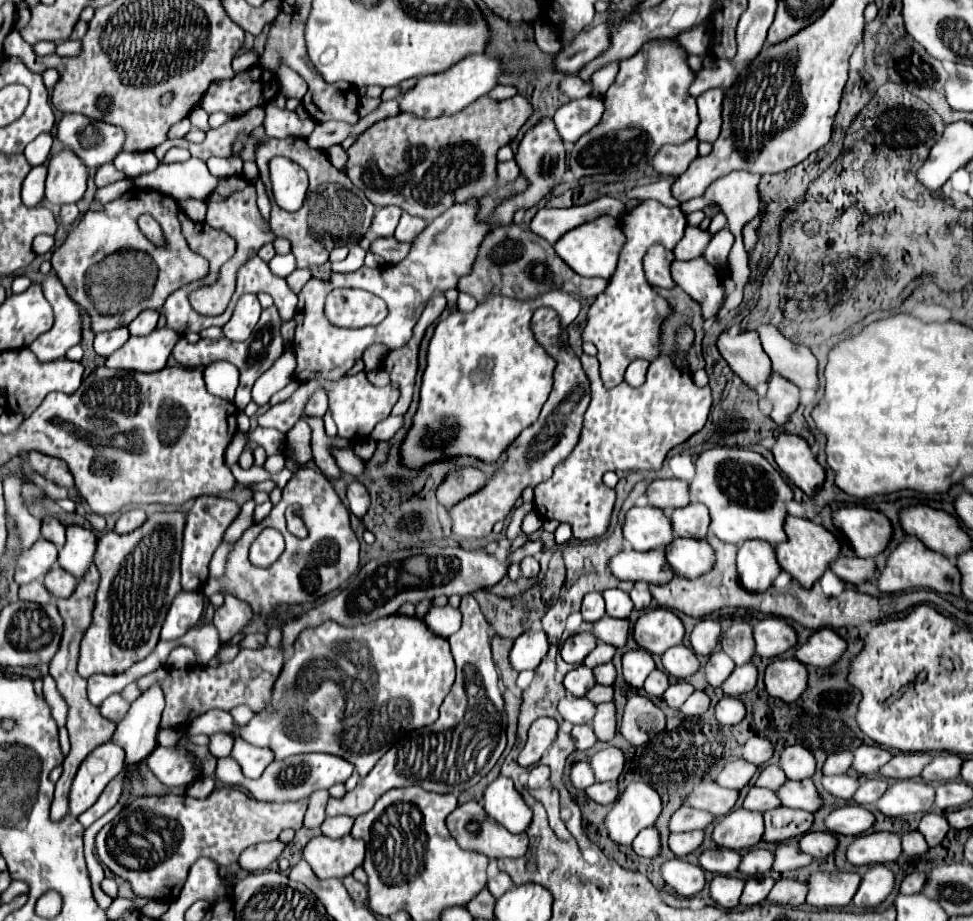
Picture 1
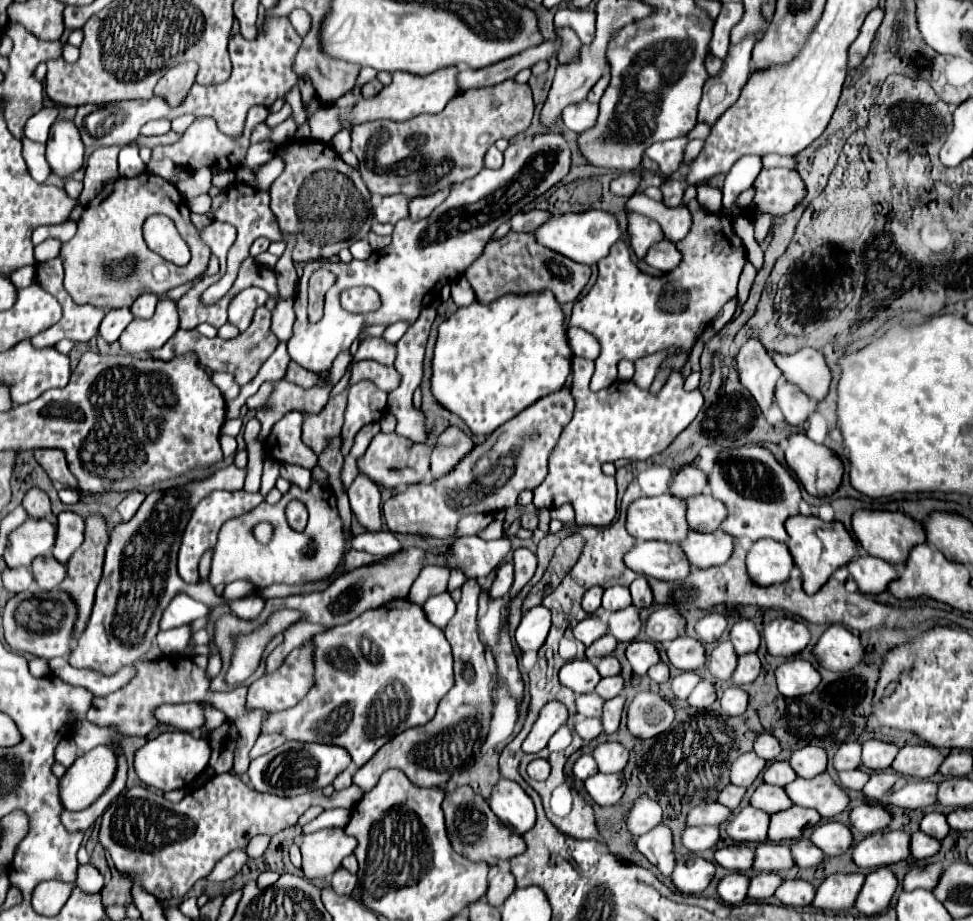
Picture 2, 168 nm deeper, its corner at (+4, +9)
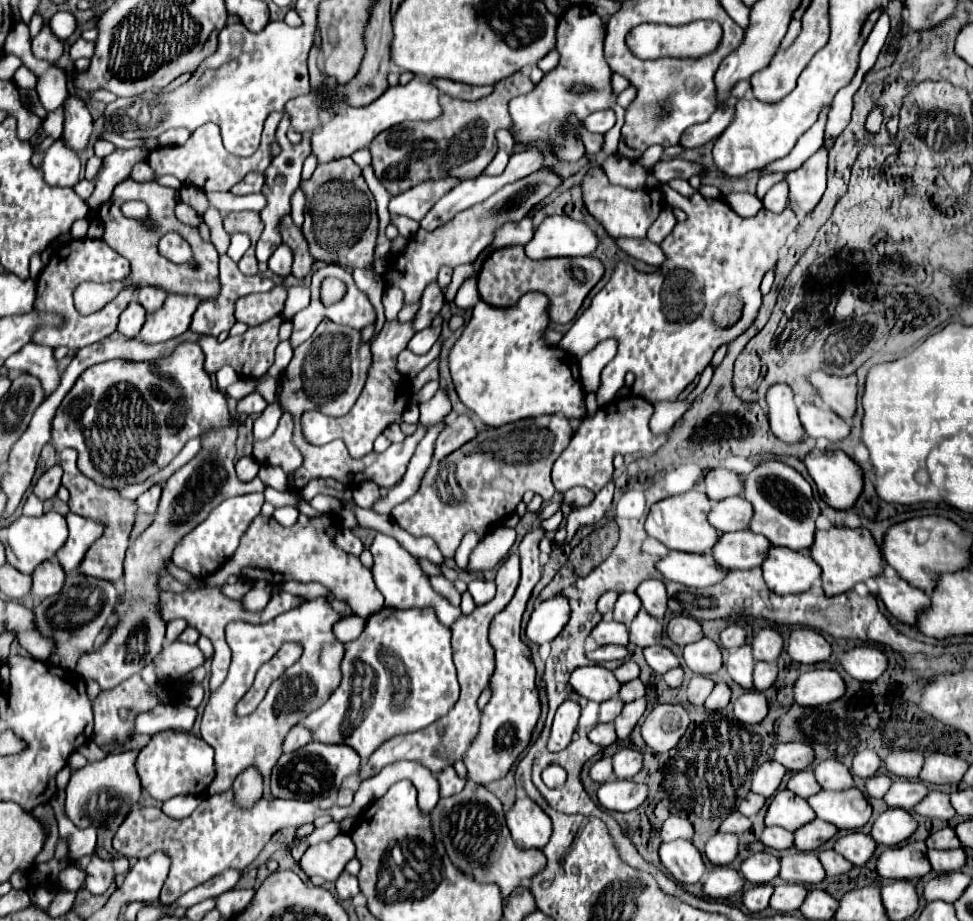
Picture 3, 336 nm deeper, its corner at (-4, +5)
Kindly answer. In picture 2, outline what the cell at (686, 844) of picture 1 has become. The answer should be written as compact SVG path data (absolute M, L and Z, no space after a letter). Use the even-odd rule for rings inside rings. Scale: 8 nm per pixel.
M703 825L703 827L685 827L683 835L681 835L683 845L693 853L713 849L717 839L719 839L719 829L717 827L707 827L707 825Z

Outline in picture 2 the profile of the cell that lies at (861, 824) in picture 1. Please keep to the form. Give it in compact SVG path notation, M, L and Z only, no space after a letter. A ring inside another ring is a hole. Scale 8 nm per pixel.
M861 803L859 807L849 811L849 821L855 829L859 829L863 835L871 835L875 831L881 831L889 825L891 815L885 807Z

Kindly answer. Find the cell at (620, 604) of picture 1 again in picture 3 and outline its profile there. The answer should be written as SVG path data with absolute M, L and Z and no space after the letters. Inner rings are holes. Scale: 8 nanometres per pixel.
M621 593L613 611L613 619L629 625L641 609L641 599L635 593Z

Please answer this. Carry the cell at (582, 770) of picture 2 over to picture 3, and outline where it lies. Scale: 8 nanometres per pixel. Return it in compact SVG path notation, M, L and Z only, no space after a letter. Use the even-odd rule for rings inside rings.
M603 757L603 759L599 759L599 761L591 767L589 775L591 775L591 779L597 781L597 783L605 783L605 781L609 781L611 775L613 775L613 763L611 763L611 757Z

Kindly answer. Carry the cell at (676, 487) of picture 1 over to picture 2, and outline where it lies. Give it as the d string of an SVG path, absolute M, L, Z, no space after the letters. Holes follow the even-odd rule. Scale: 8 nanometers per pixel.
M687 465L687 467L679 469L677 473L673 473L669 493L679 497L679 499L687 499L691 495L703 493L705 491L705 479L707 479L707 475L701 469Z

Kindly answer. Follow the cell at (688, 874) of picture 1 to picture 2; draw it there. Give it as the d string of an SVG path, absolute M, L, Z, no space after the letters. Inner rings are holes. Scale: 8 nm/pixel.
M691 853L677 859L671 881L681 893L701 893L715 875L715 865Z

